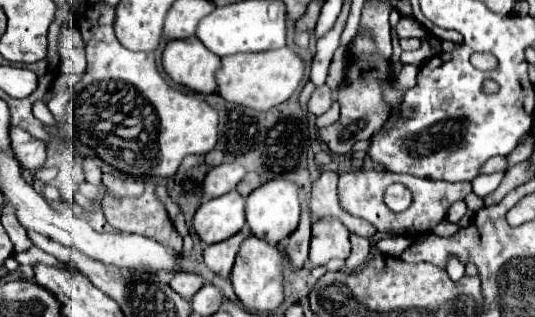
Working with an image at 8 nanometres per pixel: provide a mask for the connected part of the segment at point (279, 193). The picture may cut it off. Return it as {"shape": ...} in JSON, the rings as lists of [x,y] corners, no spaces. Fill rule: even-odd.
{"shape":[[[271,179],[257,187],[249,197],[247,197],[247,225],[251,227],[253,235],[259,239],[265,239],[271,245],[277,245],[281,239],[291,235],[297,229],[301,215],[299,207],[299,189],[293,181],[289,179]]]}

